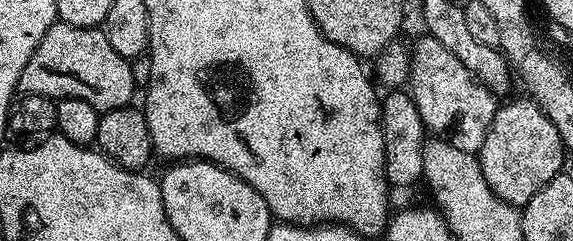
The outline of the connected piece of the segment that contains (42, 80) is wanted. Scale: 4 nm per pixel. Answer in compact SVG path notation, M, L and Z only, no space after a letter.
M57 22L42 34L42 42L30 54L30 62L22 70L19 91L62 100L82 98L82 102L90 102L96 112L103 114L129 107L138 85L134 82L131 63L115 52L103 30Z

